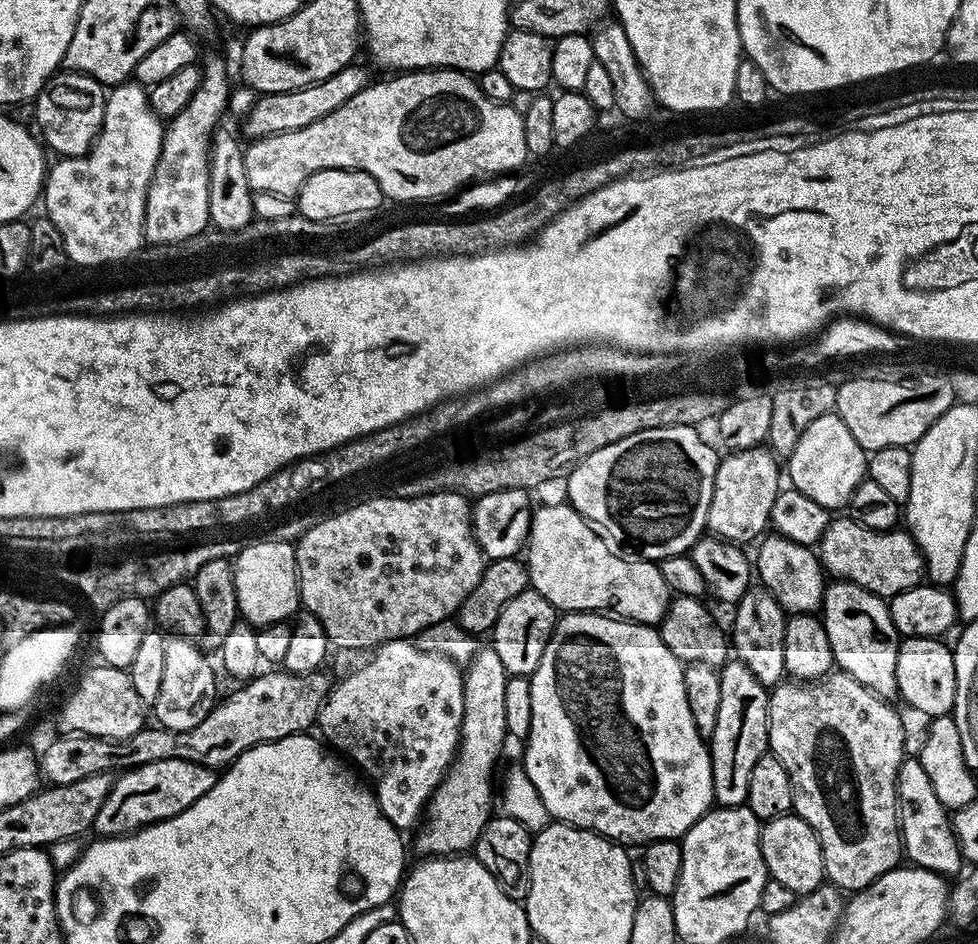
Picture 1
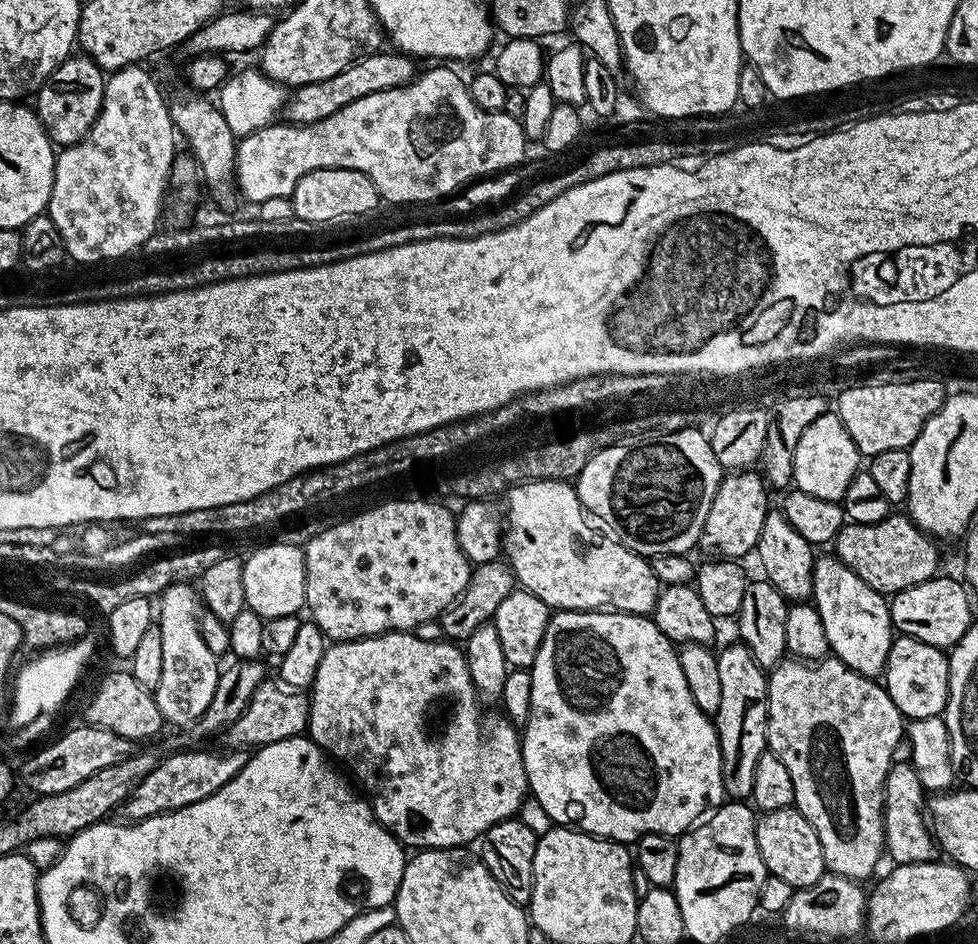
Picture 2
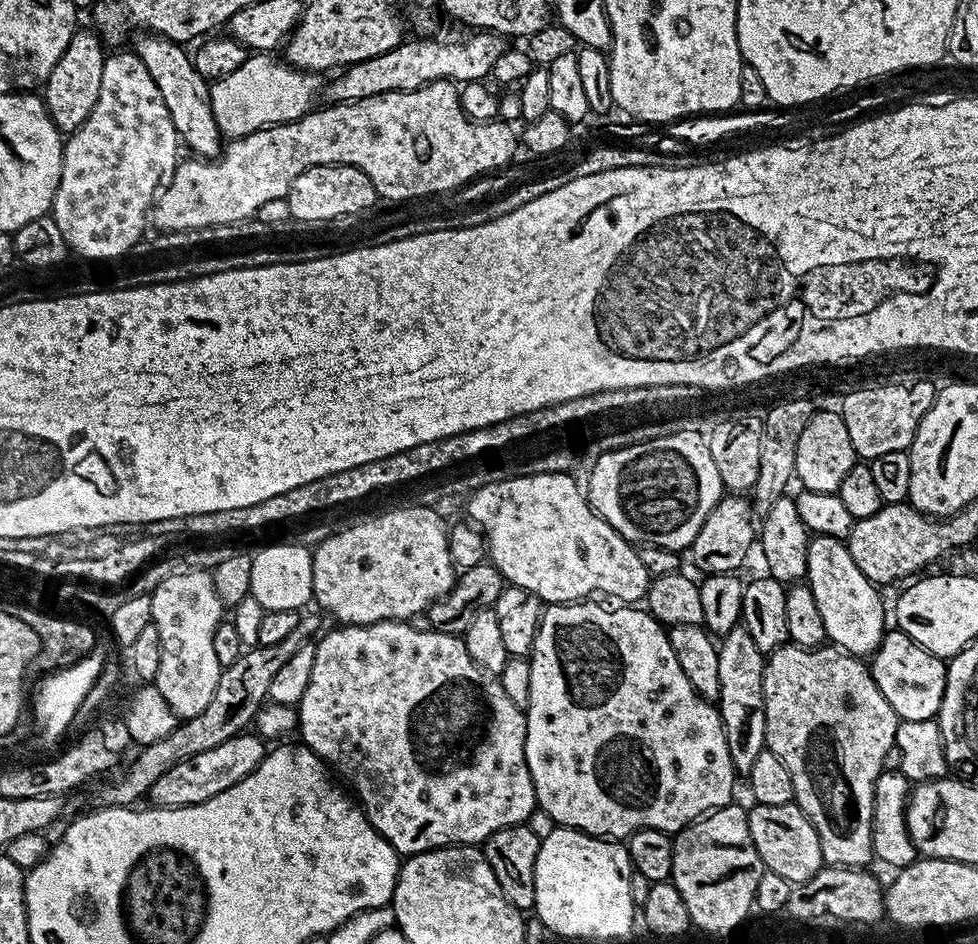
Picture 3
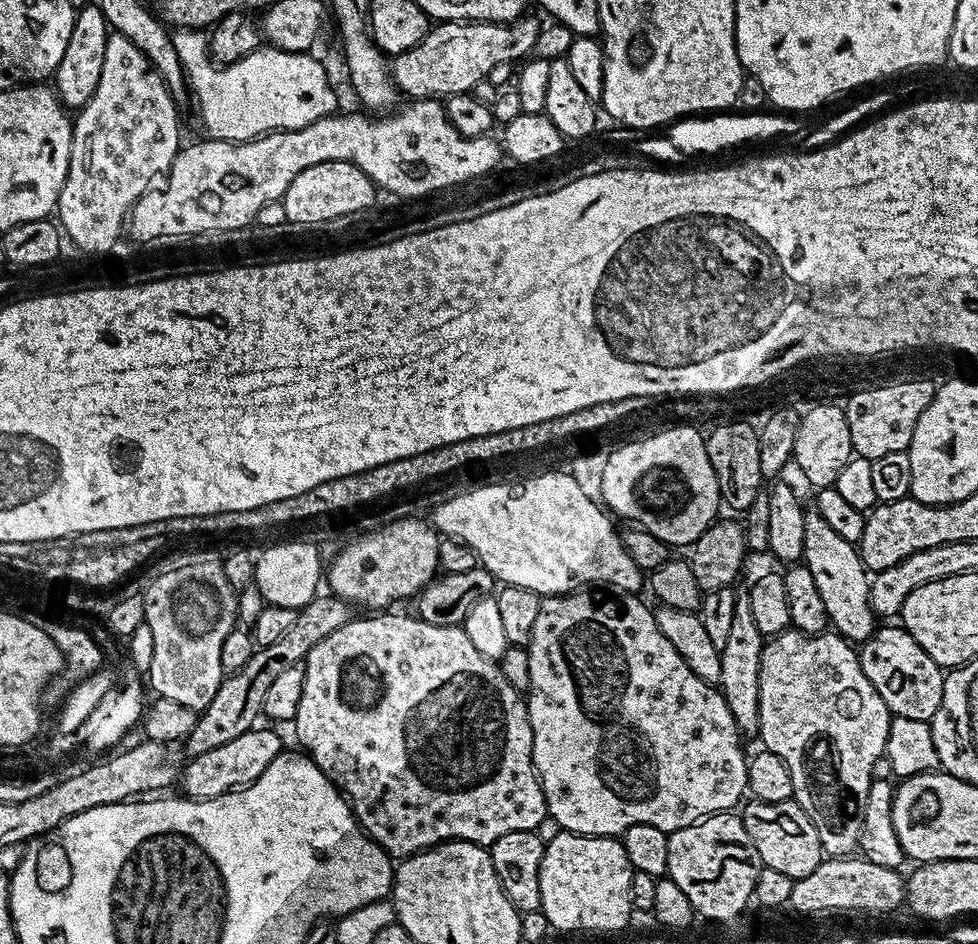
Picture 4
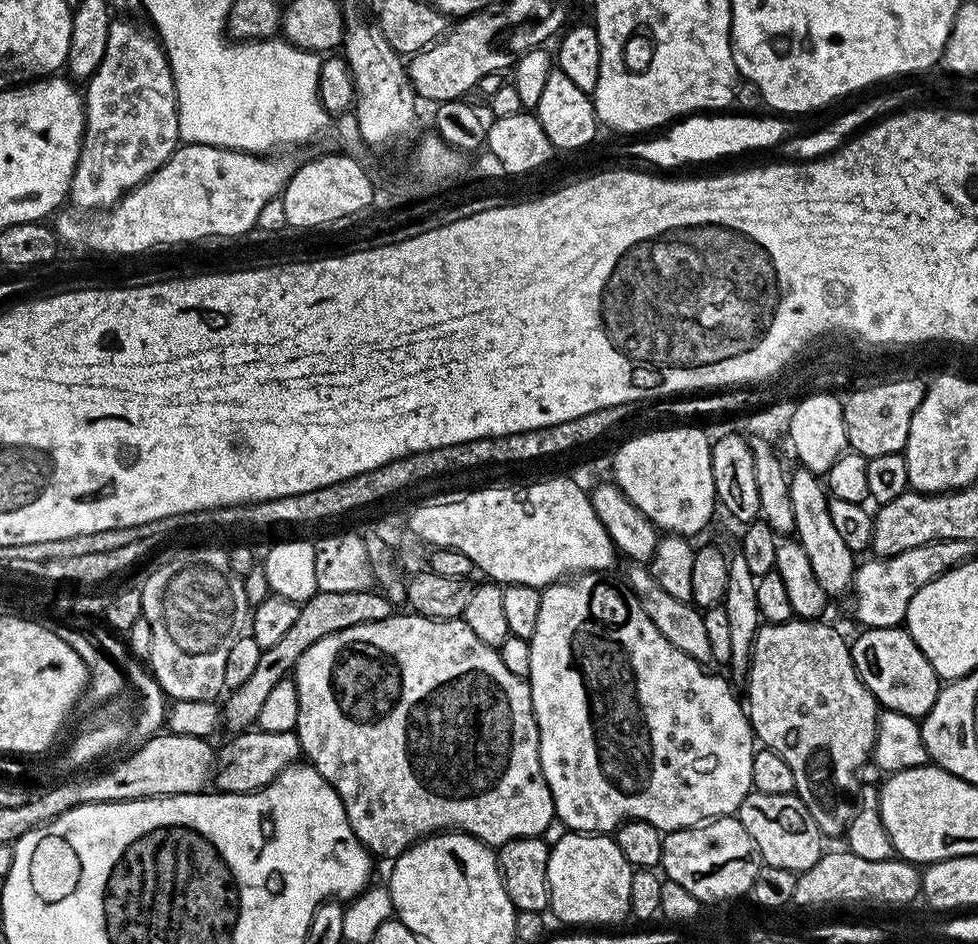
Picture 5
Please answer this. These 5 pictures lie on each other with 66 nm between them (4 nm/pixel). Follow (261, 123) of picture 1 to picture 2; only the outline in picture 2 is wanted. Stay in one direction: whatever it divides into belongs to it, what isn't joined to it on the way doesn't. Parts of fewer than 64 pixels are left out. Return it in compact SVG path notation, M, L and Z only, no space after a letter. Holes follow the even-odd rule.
M395 50L371 52L356 60L346 70L334 74L334 78L322 78L322 82L302 84L295 89L296 96L287 101L282 109L282 116L289 124L313 124L322 122L322 118L330 118L330 114L338 114L342 106L350 106L350 102L358 102L358 98L366 98L366 94L378 94L378 90L394 90L406 86L418 75L417 61L413 57Z

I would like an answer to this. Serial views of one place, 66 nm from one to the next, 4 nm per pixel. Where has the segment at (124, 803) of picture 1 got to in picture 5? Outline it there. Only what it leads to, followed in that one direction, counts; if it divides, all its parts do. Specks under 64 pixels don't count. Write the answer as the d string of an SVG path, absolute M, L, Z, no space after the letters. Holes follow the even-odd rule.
M245 730L235 733L214 756L214 784L222 792L256 792L265 788L282 770L301 759L300 739L295 731L261 732Z

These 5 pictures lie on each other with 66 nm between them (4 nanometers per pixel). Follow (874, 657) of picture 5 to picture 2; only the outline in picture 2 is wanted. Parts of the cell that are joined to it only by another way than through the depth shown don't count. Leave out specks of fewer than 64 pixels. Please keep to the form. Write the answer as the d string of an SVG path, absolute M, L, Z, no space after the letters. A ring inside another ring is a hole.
M897 635L884 663L882 683L901 716L909 721L941 715L948 705L948 656L945 649L930 646L918 638Z

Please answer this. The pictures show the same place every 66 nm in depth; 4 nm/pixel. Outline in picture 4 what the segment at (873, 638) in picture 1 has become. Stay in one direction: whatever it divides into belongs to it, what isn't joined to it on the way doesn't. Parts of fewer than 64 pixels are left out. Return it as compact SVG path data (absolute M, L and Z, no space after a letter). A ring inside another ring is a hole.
M805 511L804 514L804 554L802 563L814 574L814 586L822 594L831 627L849 642L863 642L876 631L878 617L870 602L870 576L864 563L860 561L857 545L842 538L834 526L830 526L820 512Z

